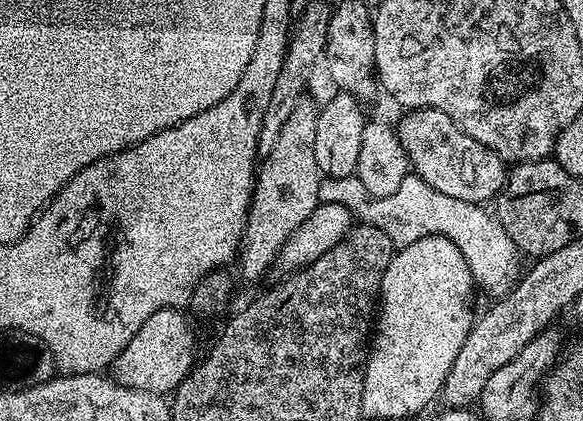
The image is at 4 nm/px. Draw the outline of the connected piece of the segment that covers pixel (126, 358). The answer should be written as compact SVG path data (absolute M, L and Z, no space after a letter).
M168 307L151 313L151 317L143 321L139 333L127 341L127 349L123 349L123 353L119 353L119 357L115 357L111 364L113 382L127 389L139 389L143 393L165 395L176 390L178 384L192 372L197 359L197 339L189 324L190 316L181 313Z

